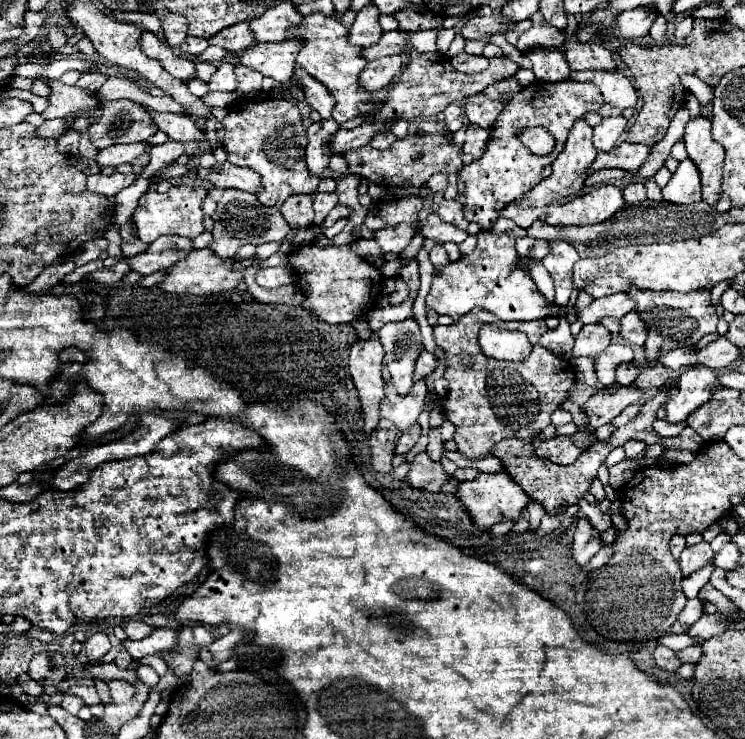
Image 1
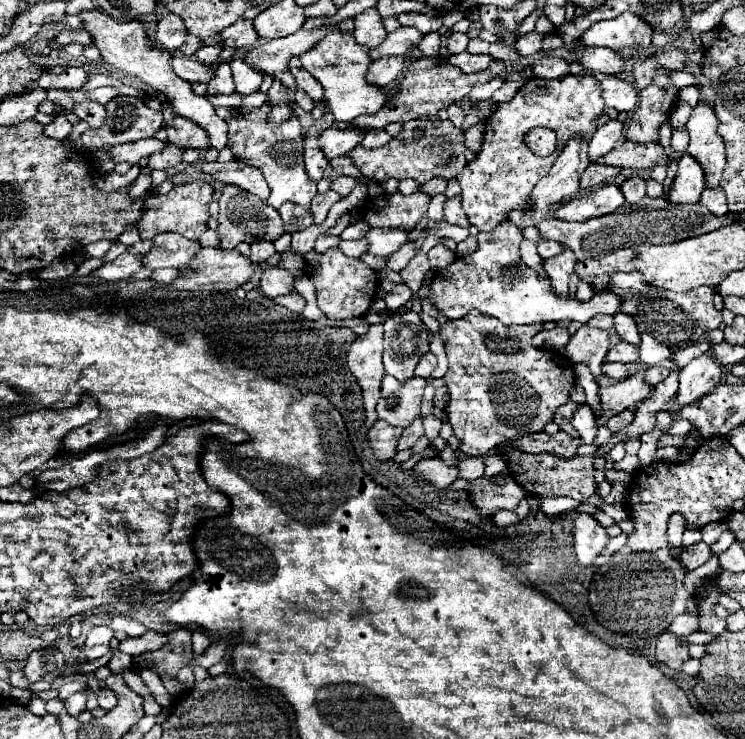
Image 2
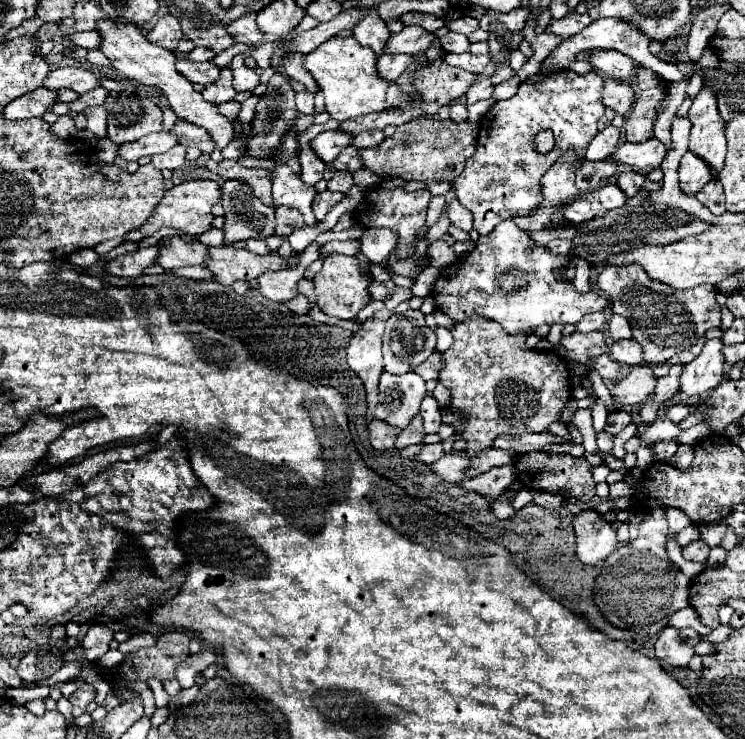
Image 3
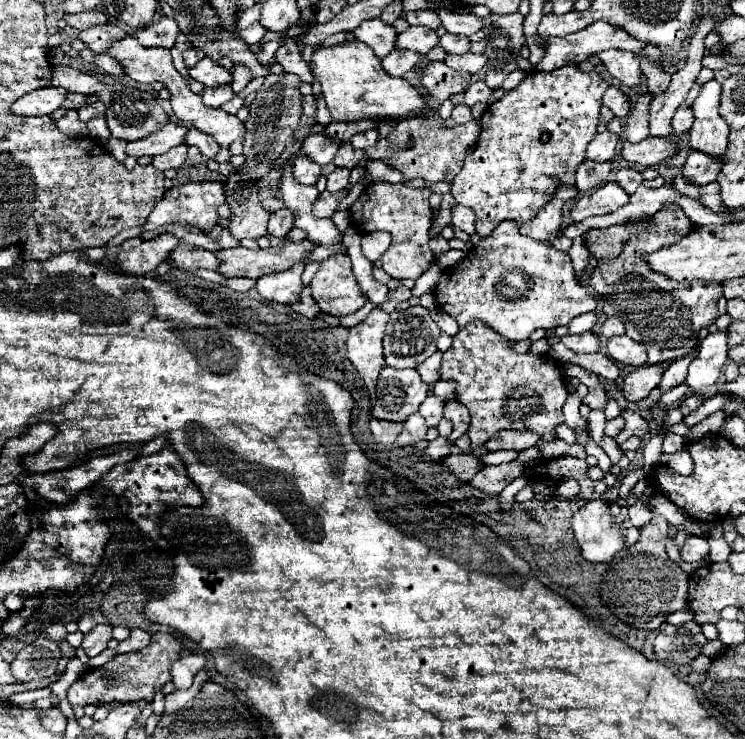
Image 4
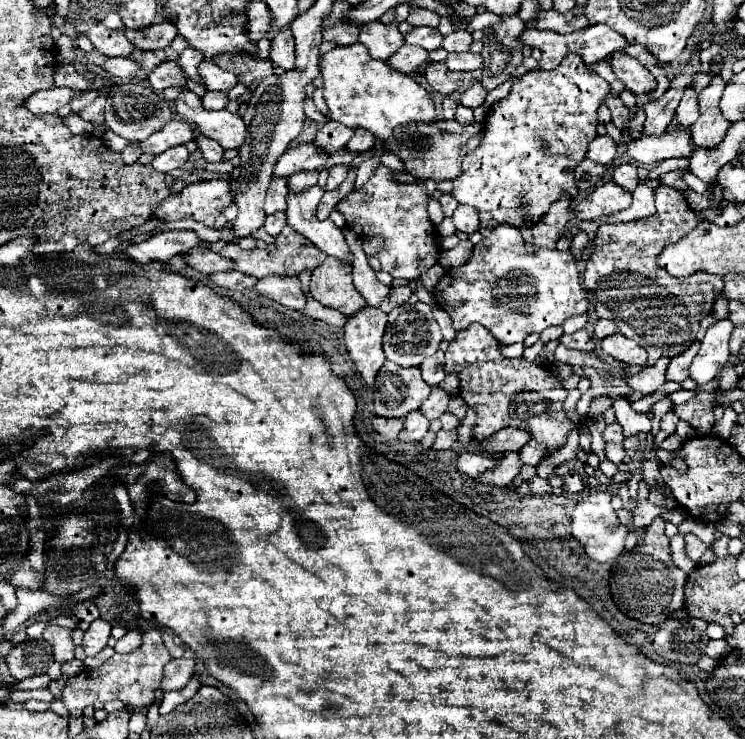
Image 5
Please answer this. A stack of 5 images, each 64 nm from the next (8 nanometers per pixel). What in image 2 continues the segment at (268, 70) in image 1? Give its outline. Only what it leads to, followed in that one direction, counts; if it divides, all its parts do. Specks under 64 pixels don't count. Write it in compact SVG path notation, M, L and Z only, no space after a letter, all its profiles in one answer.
M324 24L316 30L298 30L292 36L284 36L278 40L268 40L258 44L256 48L248 50L244 60L248 64L254 64L260 72L266 72L278 80L282 80L290 90L296 89L295 78L288 70L288 60L292 56L300 56L306 50L312 50L320 38L328 36L334 30L336 24Z

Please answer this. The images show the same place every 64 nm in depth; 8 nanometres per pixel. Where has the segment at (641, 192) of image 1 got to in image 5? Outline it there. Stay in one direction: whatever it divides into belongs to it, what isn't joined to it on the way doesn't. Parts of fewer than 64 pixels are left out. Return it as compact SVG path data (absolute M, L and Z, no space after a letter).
M618 164L612 170L612 180L622 186L628 192L634 192L634 188L638 186L638 174L636 174L636 166L634 164Z

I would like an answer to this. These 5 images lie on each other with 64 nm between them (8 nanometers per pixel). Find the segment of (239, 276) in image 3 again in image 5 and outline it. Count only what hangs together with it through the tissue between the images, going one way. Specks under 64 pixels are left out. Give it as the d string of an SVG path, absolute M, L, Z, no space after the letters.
M284 226L280 236L276 236L276 240L272 244L264 246L264 248L242 250L238 244L226 244L220 250L220 256L232 258L234 260L234 270L240 270L244 274L252 274L256 278L264 278L264 276L270 276L270 274L300 274L304 270L312 272L316 266L320 266L320 262L326 260L326 254L322 254L312 242L308 242L302 234L298 234L290 226Z

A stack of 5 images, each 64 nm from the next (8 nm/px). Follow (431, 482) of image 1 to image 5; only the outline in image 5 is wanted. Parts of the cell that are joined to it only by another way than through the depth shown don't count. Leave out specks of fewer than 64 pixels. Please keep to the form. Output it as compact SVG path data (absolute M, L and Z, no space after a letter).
M464 452L458 458L458 470L466 476L480 476L486 470L492 470L500 464L500 460L488 456L488 454L478 454L478 452Z

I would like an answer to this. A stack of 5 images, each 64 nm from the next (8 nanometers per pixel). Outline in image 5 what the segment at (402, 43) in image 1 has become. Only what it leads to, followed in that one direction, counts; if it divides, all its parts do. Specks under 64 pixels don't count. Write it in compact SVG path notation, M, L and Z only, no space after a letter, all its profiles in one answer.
M414 28L408 36L406 36L406 44L416 44L422 46L426 50L436 50L442 46L444 36L438 32L438 28Z

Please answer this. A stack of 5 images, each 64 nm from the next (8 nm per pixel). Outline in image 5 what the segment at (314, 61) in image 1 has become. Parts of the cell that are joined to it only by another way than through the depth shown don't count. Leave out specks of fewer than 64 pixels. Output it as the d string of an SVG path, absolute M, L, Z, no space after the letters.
M360 42L332 48L320 58L320 68L330 118L350 128L366 128L380 142L386 142L394 130L404 124L430 124L438 116L436 104L426 88L422 88L408 74L392 70L388 62L370 58L366 46Z

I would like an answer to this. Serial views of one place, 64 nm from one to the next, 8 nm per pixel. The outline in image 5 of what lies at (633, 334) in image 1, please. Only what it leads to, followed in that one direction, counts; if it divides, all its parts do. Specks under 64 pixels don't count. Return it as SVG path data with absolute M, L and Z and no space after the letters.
M596 320L594 322L594 336L598 340L602 340L602 338L606 338L610 334L616 334L616 332L618 332L618 328L616 328L616 324L612 320Z

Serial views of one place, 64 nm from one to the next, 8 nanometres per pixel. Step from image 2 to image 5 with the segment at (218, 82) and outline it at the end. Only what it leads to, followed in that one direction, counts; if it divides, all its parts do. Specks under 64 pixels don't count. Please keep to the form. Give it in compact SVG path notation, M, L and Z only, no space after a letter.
M206 92L202 102L204 102L206 110L226 110L228 96L222 94L222 92Z

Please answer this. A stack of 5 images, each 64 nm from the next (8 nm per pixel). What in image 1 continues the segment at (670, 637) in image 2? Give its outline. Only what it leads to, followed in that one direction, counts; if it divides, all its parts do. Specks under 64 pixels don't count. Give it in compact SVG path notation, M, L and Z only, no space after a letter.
M658 644L656 650L654 650L654 662L656 662L656 666L660 666L664 670L670 670L670 672L676 672L680 668L680 664L682 664L678 660L676 652L666 648L666 646L662 646L662 644Z

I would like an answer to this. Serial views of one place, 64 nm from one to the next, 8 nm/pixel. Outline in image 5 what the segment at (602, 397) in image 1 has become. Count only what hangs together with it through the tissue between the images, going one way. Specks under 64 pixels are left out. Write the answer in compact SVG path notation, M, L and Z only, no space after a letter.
M660 358L656 364L648 366L646 370L630 376L628 384L632 386L632 392L642 394L642 396L648 396L648 394L656 392L666 382L668 362L670 362L670 358Z

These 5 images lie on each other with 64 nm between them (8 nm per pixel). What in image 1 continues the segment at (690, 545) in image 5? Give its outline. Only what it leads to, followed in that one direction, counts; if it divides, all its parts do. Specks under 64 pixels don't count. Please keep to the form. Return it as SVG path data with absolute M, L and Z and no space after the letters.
M700 542L696 546L686 546L682 550L682 556L680 556L680 568L682 568L682 574L688 576L692 572L696 572L698 568L710 564L714 560L714 552L710 548L708 542Z

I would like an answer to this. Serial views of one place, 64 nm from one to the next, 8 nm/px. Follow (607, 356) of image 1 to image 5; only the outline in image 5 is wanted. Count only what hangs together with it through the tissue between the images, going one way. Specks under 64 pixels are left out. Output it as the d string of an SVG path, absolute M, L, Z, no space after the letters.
M620 332L604 338L602 350L614 360L622 360L626 364L646 364L646 350Z

